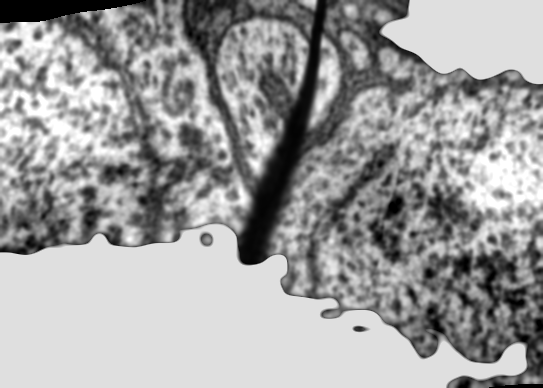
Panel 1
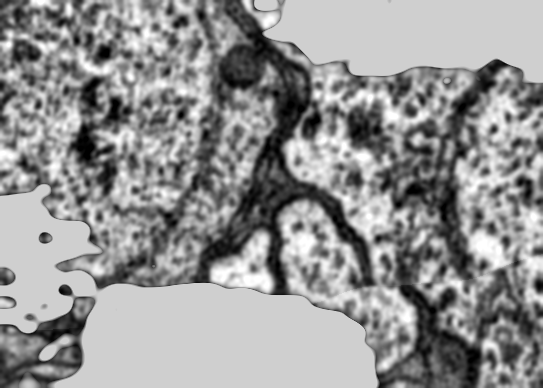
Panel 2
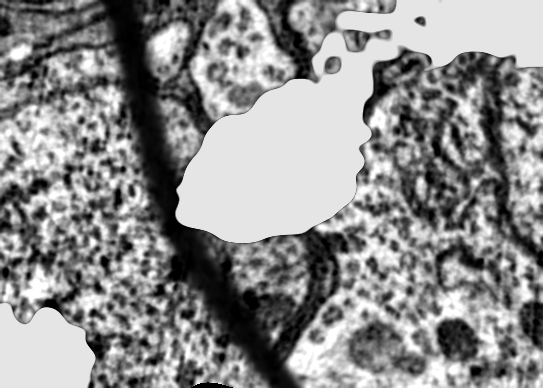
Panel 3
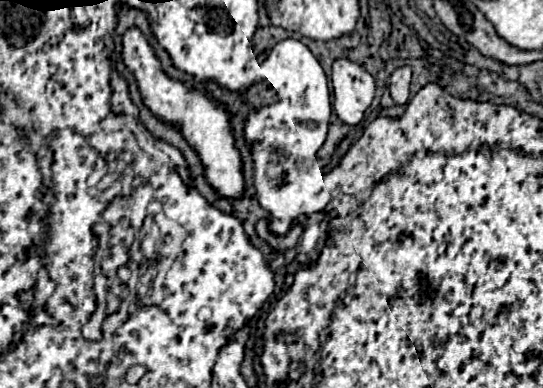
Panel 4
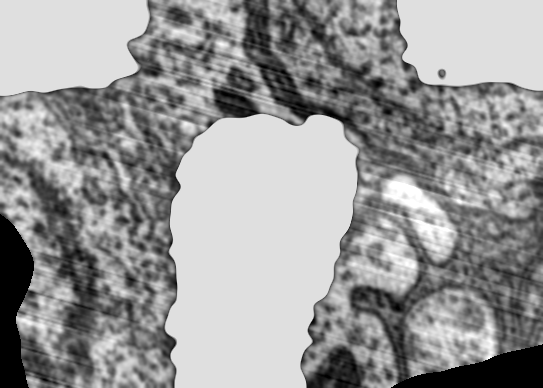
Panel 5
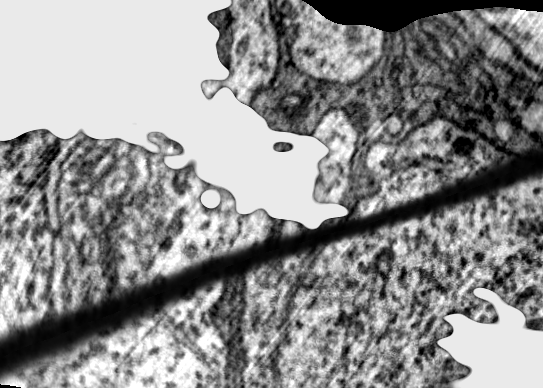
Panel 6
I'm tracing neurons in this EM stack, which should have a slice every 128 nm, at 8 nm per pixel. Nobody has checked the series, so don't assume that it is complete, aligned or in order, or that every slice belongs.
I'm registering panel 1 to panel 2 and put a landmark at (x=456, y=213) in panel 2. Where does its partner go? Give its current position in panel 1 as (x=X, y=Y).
(x=126, y=196)

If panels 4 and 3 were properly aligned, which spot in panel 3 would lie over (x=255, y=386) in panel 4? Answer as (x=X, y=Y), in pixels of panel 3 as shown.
(x=308, y=309)

